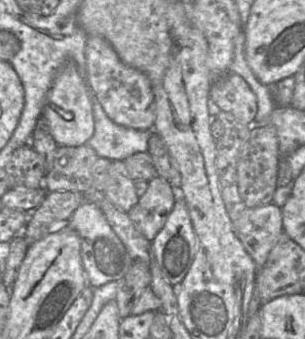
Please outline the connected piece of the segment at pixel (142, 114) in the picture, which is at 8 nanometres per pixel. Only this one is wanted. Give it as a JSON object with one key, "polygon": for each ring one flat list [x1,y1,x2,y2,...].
{"polygon":[[99,36,87,37,85,57,86,81,106,115,118,125,153,131,155,102,148,77,138,69,123,63,110,43]]}

